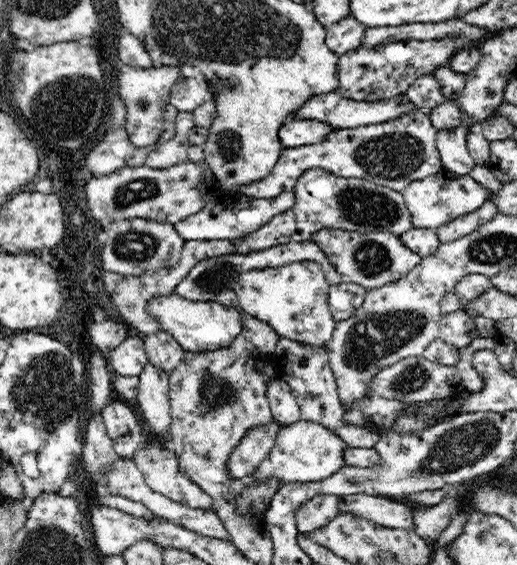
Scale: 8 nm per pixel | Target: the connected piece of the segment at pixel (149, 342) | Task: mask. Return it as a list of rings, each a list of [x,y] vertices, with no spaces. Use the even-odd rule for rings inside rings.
[[[160,330],[160,332],[148,334],[142,339],[148,362],[152,363],[152,366],[158,366],[160,370],[170,373],[182,362],[186,350],[171,334]]]

